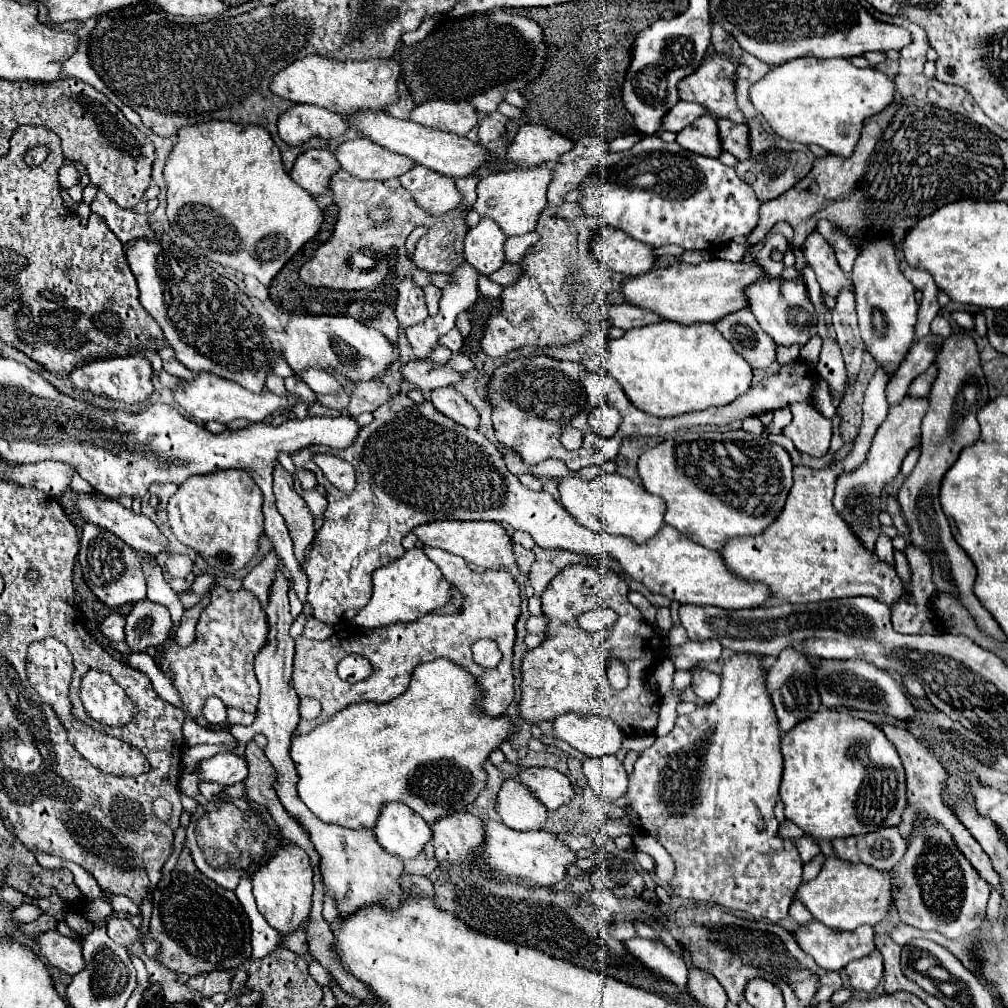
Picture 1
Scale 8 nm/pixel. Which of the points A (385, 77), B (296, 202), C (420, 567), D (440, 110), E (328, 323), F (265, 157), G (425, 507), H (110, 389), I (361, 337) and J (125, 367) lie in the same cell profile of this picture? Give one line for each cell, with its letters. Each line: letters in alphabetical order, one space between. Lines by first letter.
A
B F
C
D
E I
G
H J

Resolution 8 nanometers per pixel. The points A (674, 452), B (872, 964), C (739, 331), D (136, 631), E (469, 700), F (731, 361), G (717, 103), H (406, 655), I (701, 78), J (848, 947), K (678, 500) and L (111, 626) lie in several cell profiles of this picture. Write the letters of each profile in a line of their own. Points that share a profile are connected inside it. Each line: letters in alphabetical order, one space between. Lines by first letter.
A K
B
C
D
E
F
G I
H
J
L

